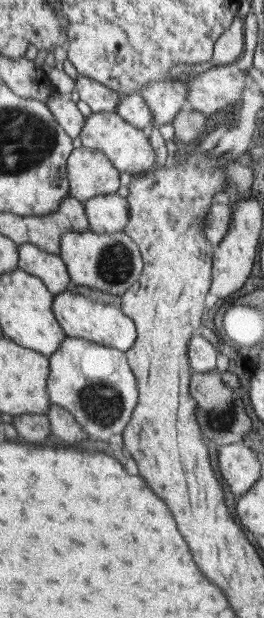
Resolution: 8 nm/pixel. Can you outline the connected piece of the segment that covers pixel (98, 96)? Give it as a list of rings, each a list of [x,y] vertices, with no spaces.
[[[77,75],[75,88],[80,99],[85,101],[93,112],[116,112],[120,95],[117,91],[102,85],[99,81],[85,75]]]

